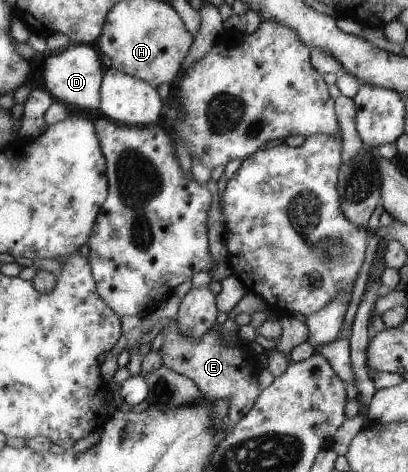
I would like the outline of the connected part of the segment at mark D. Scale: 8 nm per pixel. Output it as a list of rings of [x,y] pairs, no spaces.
[[[75,44],[67,45],[60,52],[46,57],[41,63],[45,89],[56,101],[84,111],[96,111],[99,106],[99,87],[103,76],[99,56],[100,53],[94,45]]]

